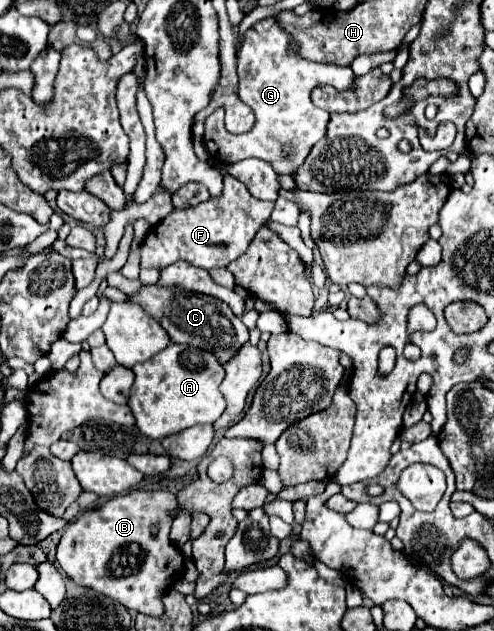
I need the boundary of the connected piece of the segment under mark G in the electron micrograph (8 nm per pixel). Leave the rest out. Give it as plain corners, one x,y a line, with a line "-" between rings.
277,17
261,19
247,29
243,47
237,53
237,73
239,97
253,109
255,125
247,133
233,135
227,133
223,113
219,113
219,109
207,117
203,137
205,149
217,165
231,165
249,157
259,157
269,161
275,167
275,173
293,175
293,171
305,161
309,149
325,135
329,115
313,105
311,93
319,85
349,89
355,75
351,67
307,61
297,51
295,41
279,25

